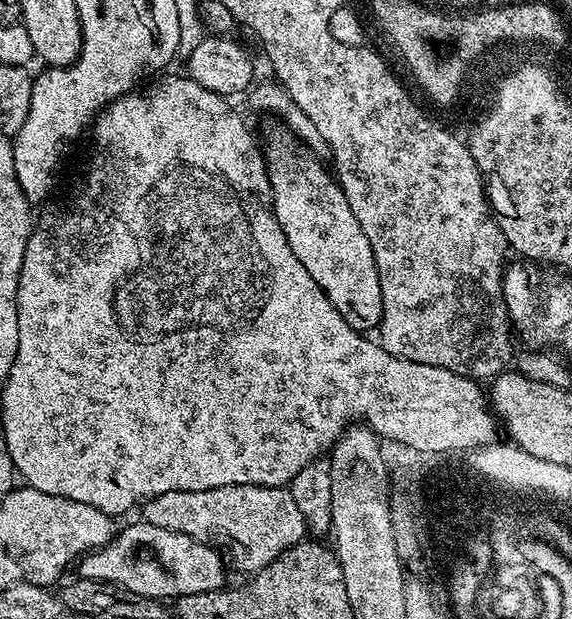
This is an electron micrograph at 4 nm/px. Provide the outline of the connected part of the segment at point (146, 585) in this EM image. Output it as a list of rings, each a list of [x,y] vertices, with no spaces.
[[[145,520],[137,521],[123,530],[121,527],[108,545],[83,555],[76,566],[77,577],[112,582],[129,592],[161,600],[212,592],[227,585],[223,555],[215,547],[184,536],[184,532],[168,532],[168,528],[156,528]]]

